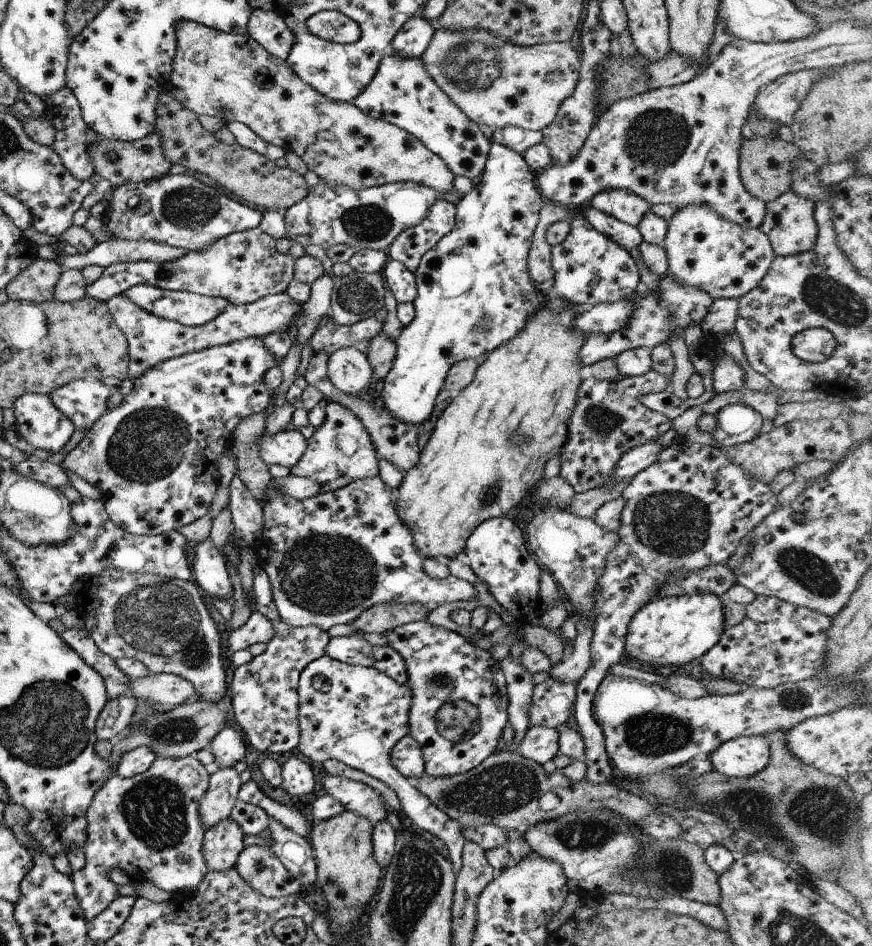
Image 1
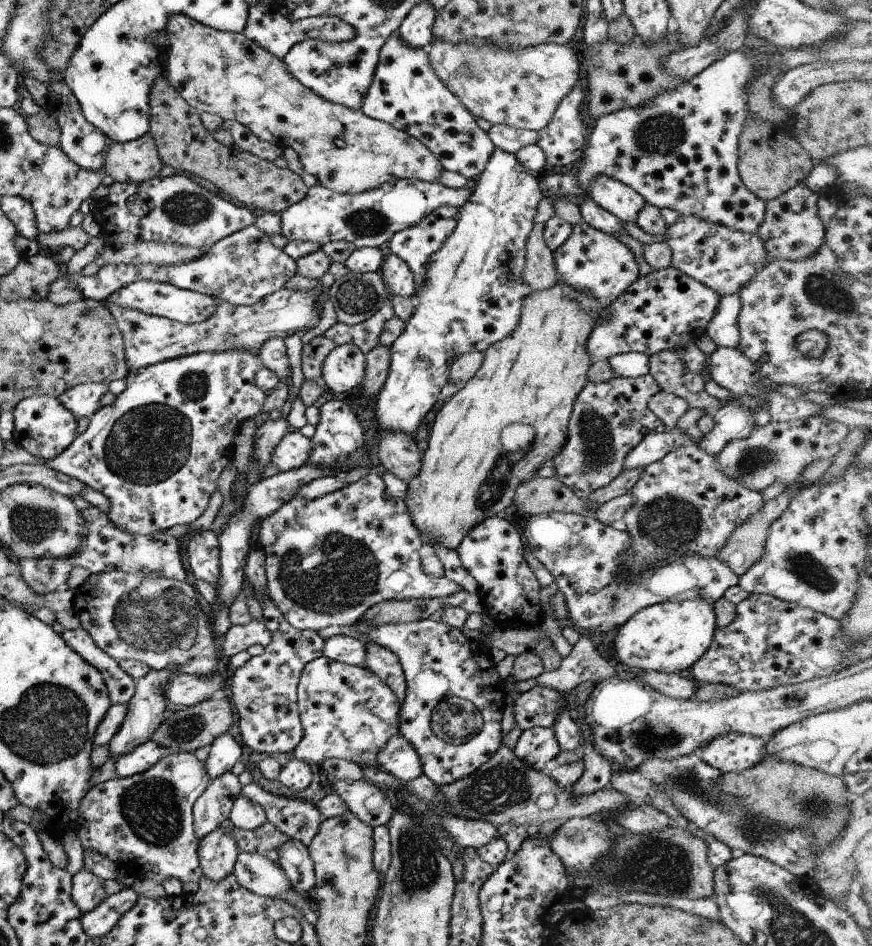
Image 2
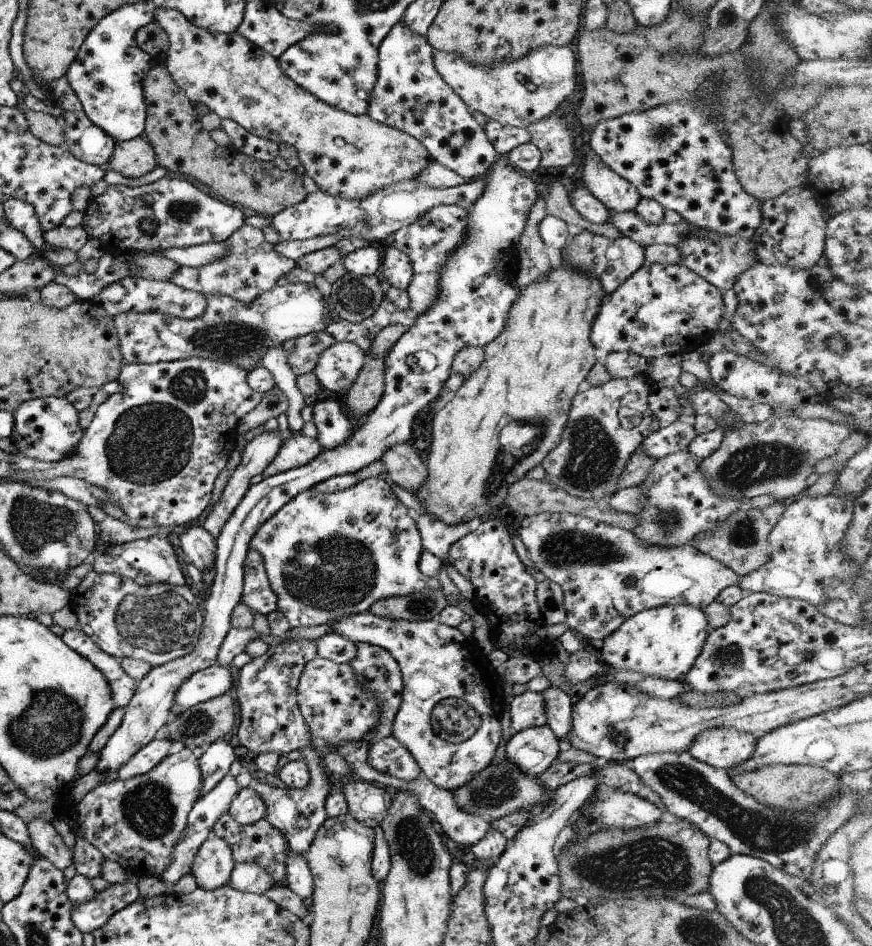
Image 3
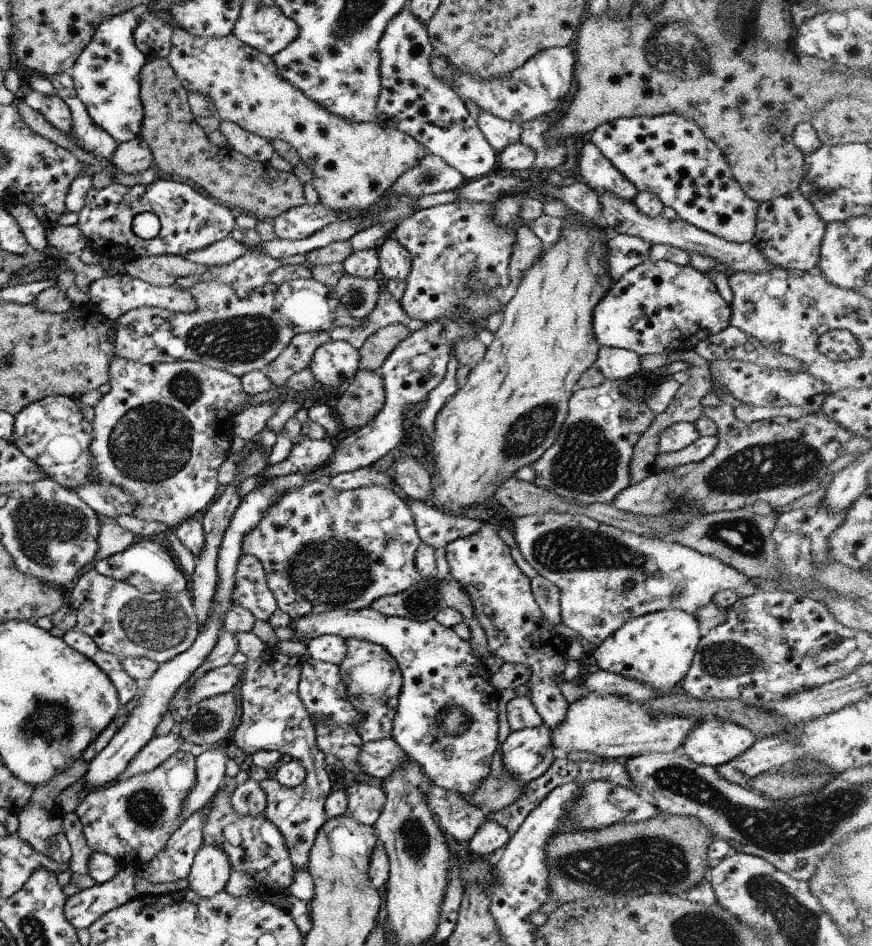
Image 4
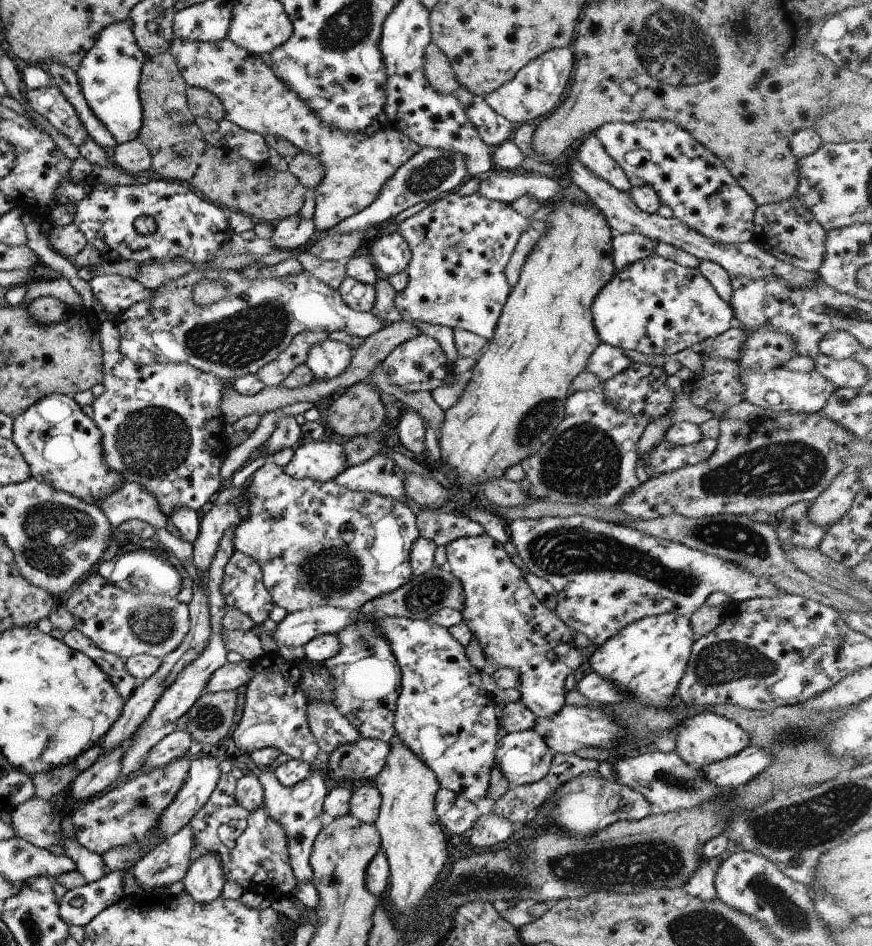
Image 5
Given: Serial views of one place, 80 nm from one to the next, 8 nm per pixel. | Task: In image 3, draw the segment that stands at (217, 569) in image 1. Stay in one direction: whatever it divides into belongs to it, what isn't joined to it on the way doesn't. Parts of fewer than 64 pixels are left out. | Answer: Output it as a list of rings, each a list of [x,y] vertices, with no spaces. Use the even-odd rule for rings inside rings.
[[[189,526],[178,530],[180,548],[187,564],[193,565],[199,572],[213,569],[215,564],[216,540],[201,526]]]

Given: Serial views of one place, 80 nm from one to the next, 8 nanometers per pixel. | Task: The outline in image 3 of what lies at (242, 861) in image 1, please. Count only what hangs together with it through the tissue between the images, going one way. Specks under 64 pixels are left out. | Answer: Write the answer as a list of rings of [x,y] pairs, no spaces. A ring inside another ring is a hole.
[[[234,862],[228,882],[233,890],[255,895],[264,895],[265,891],[276,886],[257,862]]]

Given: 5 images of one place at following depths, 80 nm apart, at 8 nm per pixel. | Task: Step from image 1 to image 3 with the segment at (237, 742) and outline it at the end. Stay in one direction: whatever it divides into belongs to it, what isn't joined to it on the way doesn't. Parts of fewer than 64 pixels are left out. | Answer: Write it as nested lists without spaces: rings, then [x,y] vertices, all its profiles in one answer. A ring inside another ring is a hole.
[[[218,739],[207,746],[205,752],[198,759],[199,770],[201,770],[201,794],[207,794],[219,780],[236,768],[234,746],[225,739]]]

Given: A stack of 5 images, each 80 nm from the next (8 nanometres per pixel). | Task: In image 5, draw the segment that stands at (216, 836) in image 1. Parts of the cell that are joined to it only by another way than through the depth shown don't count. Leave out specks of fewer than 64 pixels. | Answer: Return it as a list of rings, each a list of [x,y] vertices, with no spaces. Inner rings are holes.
[[[216,853],[197,857],[188,866],[181,884],[185,892],[199,904],[210,903],[219,897],[225,879]]]

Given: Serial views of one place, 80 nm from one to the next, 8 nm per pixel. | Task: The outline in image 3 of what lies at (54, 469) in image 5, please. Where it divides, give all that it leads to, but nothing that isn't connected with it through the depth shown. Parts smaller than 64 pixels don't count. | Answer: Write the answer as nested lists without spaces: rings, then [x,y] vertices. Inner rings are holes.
[[[40,397],[21,402],[12,413],[12,418],[13,432],[9,438],[13,446],[21,455],[45,463],[69,456],[83,434],[78,424],[78,413],[64,397]]]

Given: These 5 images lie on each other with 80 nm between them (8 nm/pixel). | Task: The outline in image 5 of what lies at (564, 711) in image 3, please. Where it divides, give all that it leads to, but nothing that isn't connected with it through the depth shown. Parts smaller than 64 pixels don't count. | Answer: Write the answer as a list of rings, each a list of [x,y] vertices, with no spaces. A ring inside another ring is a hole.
[[[489,535],[459,537],[443,546],[448,571],[457,577],[464,594],[459,614],[471,636],[481,647],[486,662],[493,668],[507,667],[518,672],[518,700],[536,717],[550,717],[564,705],[563,679],[584,668],[579,649],[573,643],[574,630],[562,623],[554,610],[549,610],[535,598],[522,572],[511,562],[502,544]]]

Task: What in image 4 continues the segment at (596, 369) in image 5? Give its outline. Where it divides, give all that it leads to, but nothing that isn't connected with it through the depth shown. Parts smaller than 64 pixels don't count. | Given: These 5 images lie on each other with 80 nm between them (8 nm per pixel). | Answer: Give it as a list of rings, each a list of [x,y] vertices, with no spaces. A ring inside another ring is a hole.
[[[599,348],[593,362],[606,380],[627,380],[640,370],[639,356],[635,352],[617,348]]]

